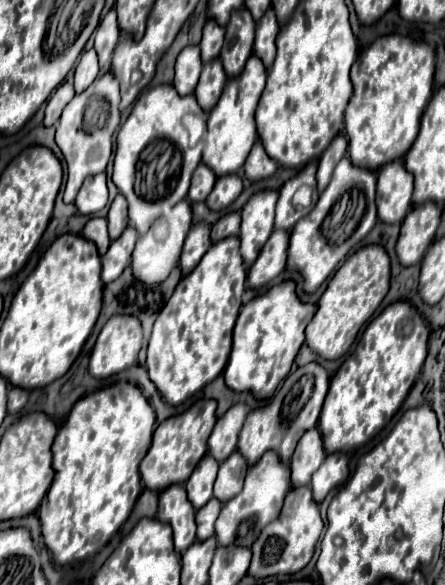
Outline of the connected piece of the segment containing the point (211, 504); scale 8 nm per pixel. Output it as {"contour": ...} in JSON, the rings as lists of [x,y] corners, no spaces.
{"contour":[[[216,498],[208,500],[208,504],[204,508],[196,510],[196,524],[198,524],[196,536],[200,540],[206,540],[208,536],[214,534],[214,522],[216,522],[220,510],[222,510],[222,502],[216,500]]]}

